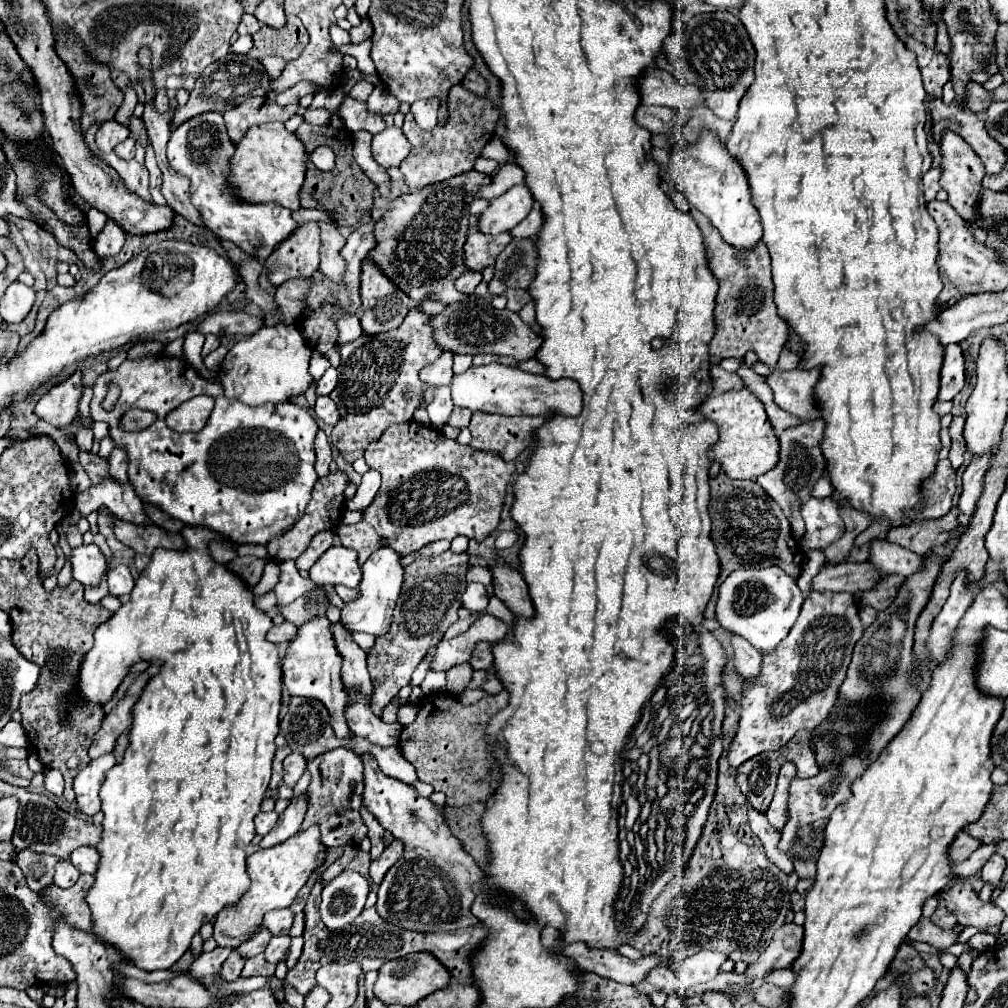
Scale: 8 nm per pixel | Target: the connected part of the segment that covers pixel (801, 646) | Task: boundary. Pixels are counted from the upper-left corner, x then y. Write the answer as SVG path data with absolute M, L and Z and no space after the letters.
M808 593L788 637L784 637L774 651L762 653L760 675L752 679L740 677L740 721L728 749L730 767L736 769L754 755L776 751L786 745L796 731L812 731L828 719L838 697L838 687L844 683L852 649L862 637L862 631L864 627L852 593Z

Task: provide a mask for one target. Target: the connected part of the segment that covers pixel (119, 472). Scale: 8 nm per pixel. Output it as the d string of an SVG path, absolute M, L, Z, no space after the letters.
M114 447L110 455L110 475L122 483L128 481L128 453L124 447Z

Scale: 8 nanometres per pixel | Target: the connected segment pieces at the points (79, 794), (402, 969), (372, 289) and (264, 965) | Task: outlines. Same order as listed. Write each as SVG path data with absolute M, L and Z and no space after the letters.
M114 753L100 755L92 759L80 773L74 777L74 793L76 793L76 803L84 815L94 815L102 807L100 799L100 785L104 779L104 773L114 767L116 757Z
M420 951L420 953L410 953L406 957L400 959L392 959L388 963L384 963L380 967L380 975L378 981L374 983L374 995L386 1003L398 1003L398 1005L406 1005L406 1007L414 1007L418 1005L426 995L450 985L450 971L428 951Z
M372 259L362 261L362 329L378 335L402 325L410 297L398 289Z
M264 953L256 955L256 957L250 957L242 969L242 977L252 977L252 975L272 975L274 969L272 969L272 963L268 963L264 959Z

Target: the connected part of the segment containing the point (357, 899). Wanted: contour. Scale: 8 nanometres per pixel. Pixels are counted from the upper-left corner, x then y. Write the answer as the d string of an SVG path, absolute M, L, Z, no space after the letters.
M342 871L322 889L320 917L330 931L342 931L348 927L364 909L368 881L356 871Z

